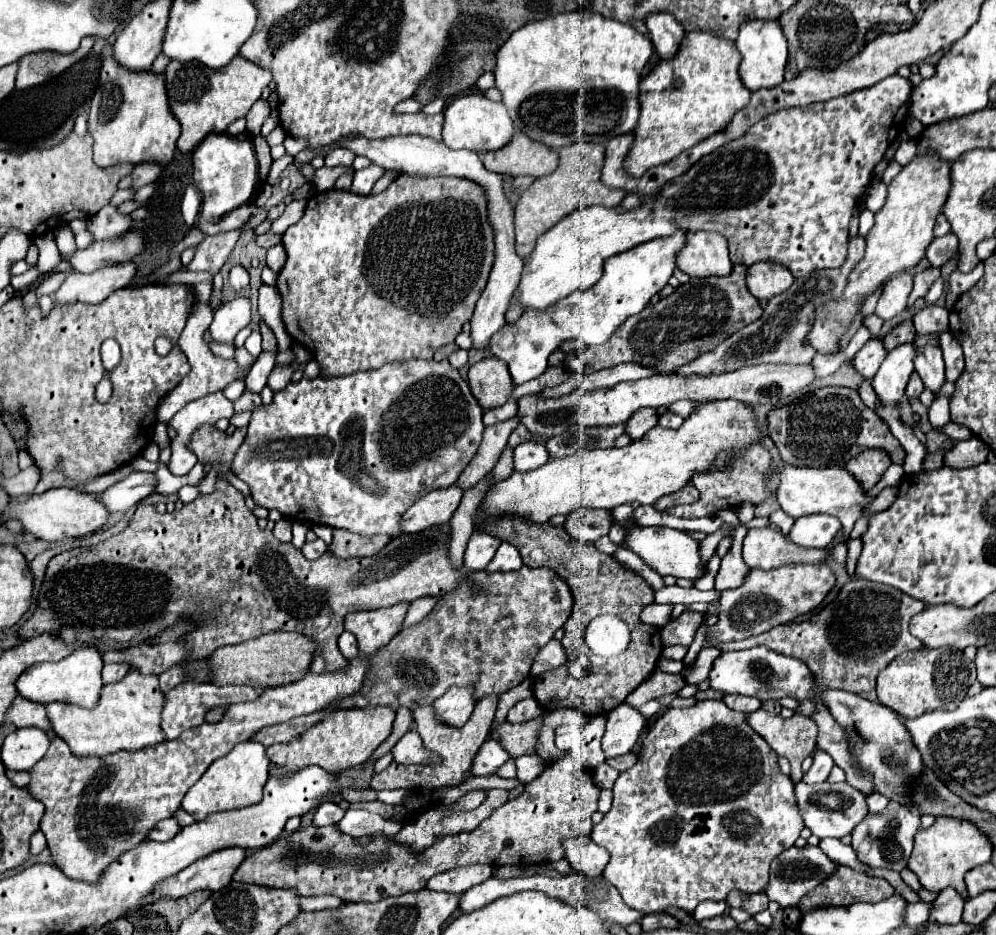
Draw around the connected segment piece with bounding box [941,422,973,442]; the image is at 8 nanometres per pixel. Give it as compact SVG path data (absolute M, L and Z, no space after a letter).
M949 422L945 428L941 428L941 432L945 432L949 438L953 438L953 440L957 440L957 442L973 436L965 426L959 426L959 424L953 424L953 422Z

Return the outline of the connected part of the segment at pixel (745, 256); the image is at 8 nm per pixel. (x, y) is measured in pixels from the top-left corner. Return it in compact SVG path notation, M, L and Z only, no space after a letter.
M893 74L865 90L855 90L827 102L815 102L807 108L807 114L803 114L801 108L771 114L751 126L745 136L701 158L689 172L667 184L653 204L651 214L647 204L631 212L601 206L575 210L539 236L535 250L523 264L517 304L523 312L547 310L561 298L591 288L603 274L605 258L641 242L671 236L679 228L689 232L717 230L729 242L733 264L751 266L757 262L777 262L787 266L795 278L811 274L813 270L841 266L847 254L849 222L867 194L875 166L905 128L911 90L913 86L907 78Z

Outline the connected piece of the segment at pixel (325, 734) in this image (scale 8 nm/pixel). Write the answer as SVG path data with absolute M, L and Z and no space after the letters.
M387 706L375 708L337 708L325 716L325 720L313 724L299 738L293 738L285 744L273 744L267 748L267 756L271 760L271 776L295 772L297 768L319 764L321 768L339 774L351 766L363 764L371 758L381 742L385 742L391 734L395 720L395 712Z

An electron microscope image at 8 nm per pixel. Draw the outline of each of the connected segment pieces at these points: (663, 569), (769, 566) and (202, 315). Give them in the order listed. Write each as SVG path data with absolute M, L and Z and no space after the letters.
M621 504L615 506L613 510L609 510L613 522L623 530L625 534L625 548L629 548L631 552L635 552L645 566L649 566L651 570L659 572L661 576L675 576L675 578L689 578L689 580L697 580L701 578L707 568L701 566L701 558L699 558L699 544L687 536L681 530L673 530L673 528L663 528L663 526L639 526L633 518L633 506L631 504Z
M775 526L749 530L743 540L743 562L749 568L773 570L779 566L801 564L801 562L823 562L829 560L829 550L807 550L801 546L793 546L793 542L785 540L781 530Z
M193 302L191 306L191 312L187 316L187 326L179 338L179 348L185 350L185 356L189 358L189 374L161 400L159 408L157 408L157 422L163 422L167 424L175 412L179 412L187 402L193 402L197 398L203 398L203 396L209 396L213 392L221 392L225 390L231 382L237 380L237 374L239 374L239 366L235 360L223 360L223 358L217 358L209 352L207 348L207 342L203 340L203 334L205 330L209 328L213 320L213 312L209 308L209 304L203 304L203 302Z

